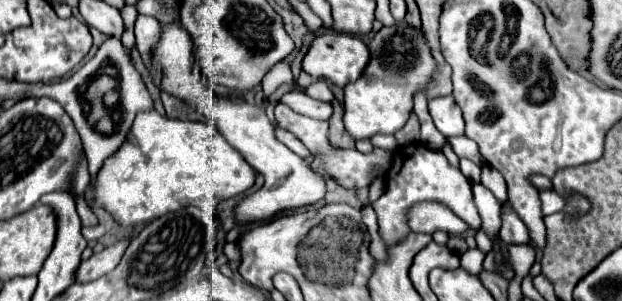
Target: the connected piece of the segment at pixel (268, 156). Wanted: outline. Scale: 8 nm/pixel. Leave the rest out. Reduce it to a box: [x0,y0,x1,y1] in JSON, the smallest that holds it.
[150,21,326,241]

